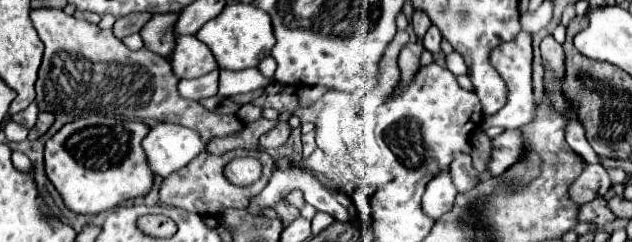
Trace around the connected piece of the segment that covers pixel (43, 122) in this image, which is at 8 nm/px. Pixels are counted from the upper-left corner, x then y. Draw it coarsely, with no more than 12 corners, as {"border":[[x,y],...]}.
{"border":[[39,112],[37,124],[29,130],[29,140],[43,136],[55,116]]}

